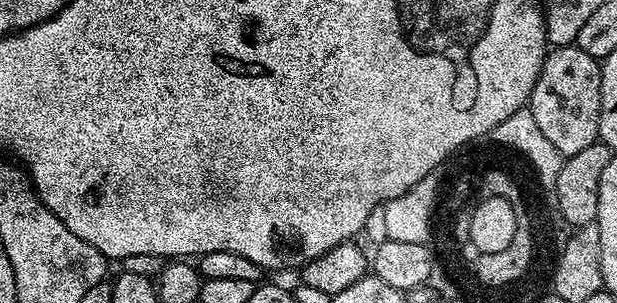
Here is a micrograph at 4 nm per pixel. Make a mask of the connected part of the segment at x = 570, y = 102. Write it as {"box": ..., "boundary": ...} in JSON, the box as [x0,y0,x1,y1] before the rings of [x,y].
{"box":[529,44,601,158],"boundary":[[[574,44],[556,46],[548,49],[546,58],[541,64],[541,72],[537,76],[537,84],[533,84],[533,92],[529,109],[533,112],[533,120],[537,120],[537,128],[557,152],[564,158],[577,156],[577,152],[589,148],[589,144],[599,141],[599,117],[601,116],[601,72],[600,59],[589,56],[589,52],[581,52],[581,48]]]}

